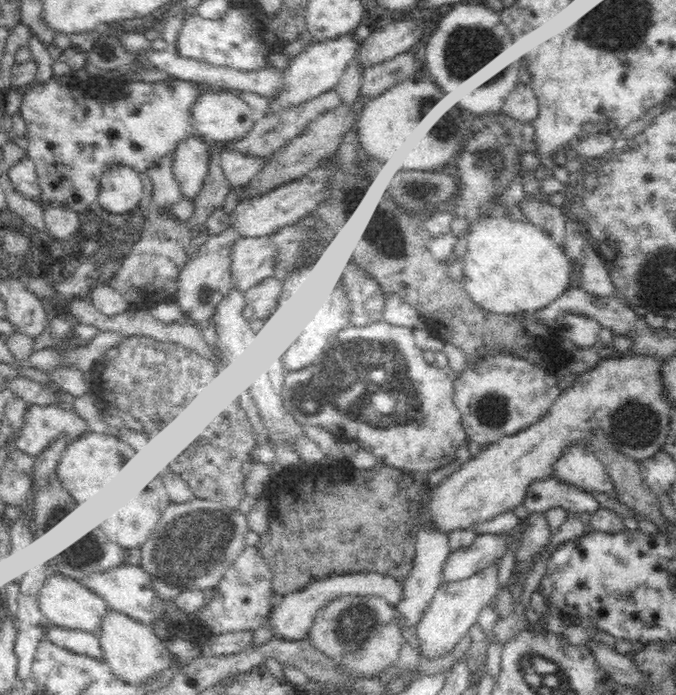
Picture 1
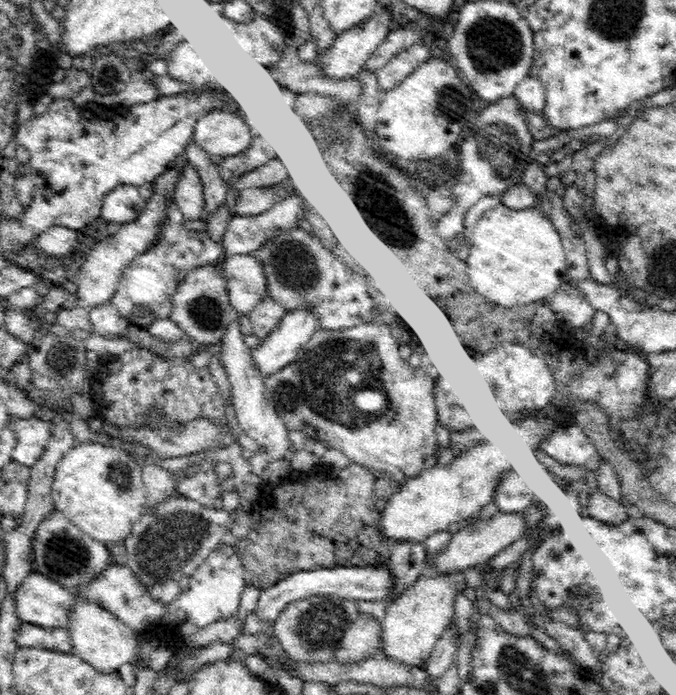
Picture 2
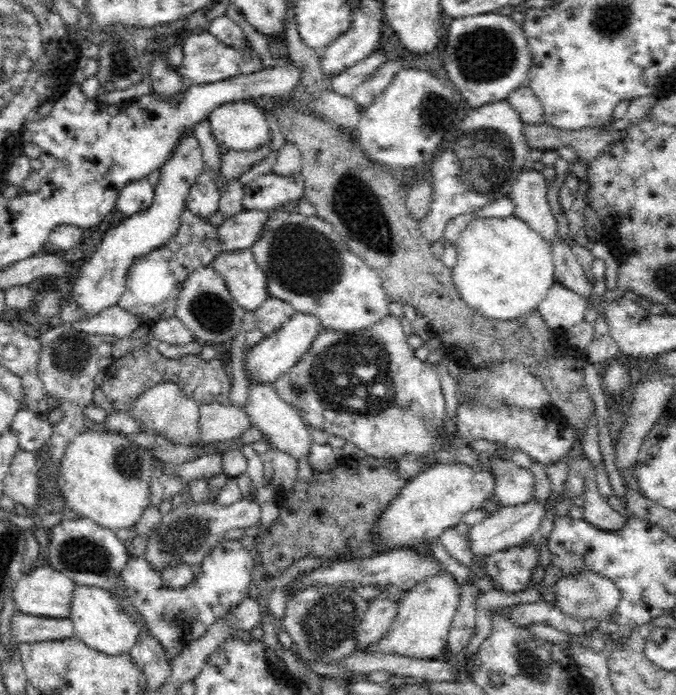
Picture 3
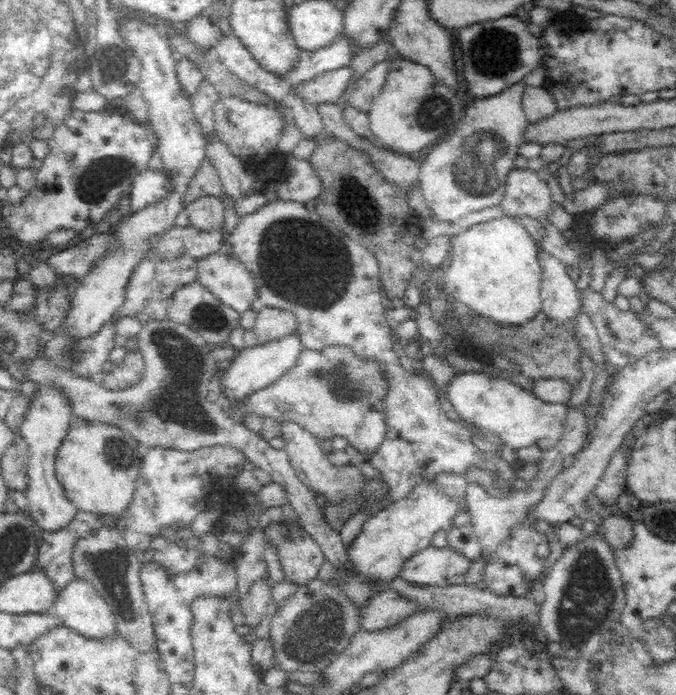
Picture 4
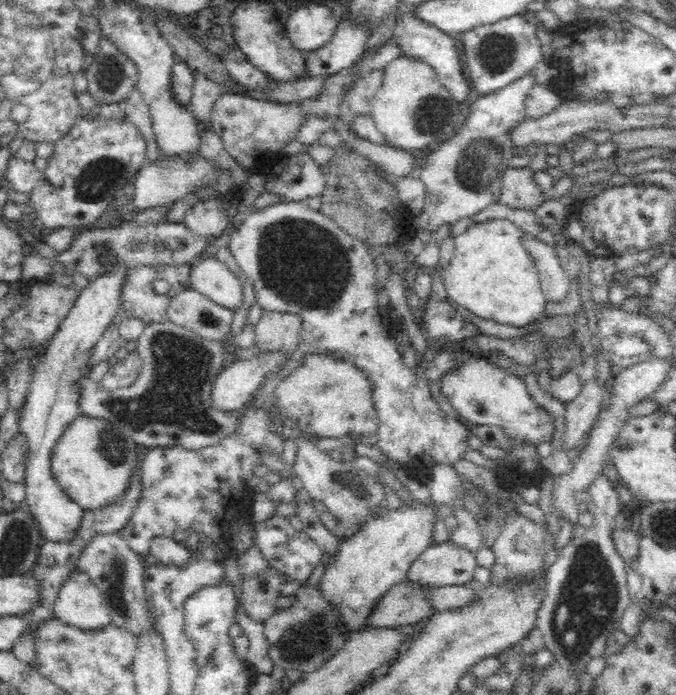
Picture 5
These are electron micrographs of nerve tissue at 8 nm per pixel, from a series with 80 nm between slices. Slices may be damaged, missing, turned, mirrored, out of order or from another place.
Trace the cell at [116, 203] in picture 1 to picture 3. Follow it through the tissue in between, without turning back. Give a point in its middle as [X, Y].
[136, 197]

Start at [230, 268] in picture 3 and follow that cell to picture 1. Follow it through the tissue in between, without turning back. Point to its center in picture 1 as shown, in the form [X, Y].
[255, 259]

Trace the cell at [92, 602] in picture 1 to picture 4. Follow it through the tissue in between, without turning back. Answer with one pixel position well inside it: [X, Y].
[31, 593]

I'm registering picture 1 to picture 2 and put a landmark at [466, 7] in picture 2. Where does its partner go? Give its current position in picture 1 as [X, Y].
[447, 15]

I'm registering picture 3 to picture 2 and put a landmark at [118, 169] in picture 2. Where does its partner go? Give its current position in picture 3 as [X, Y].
[128, 162]

